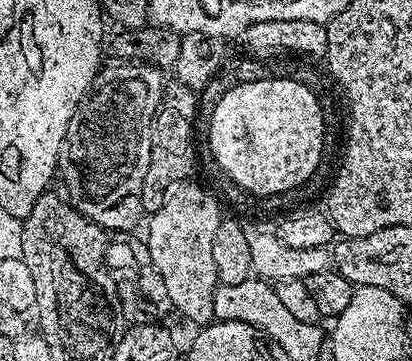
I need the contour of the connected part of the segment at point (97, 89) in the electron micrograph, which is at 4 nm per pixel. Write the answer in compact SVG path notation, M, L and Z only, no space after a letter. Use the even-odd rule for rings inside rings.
M144 64L117 65L121 66L106 65L98 70L89 93L79 104L75 116L71 116L71 124L67 124L67 136L63 136L63 144L59 148L56 172L59 182L61 178L60 189L69 207L106 232L133 230L141 222L141 193L151 156L153 116L163 93L163 74L160 69Z

